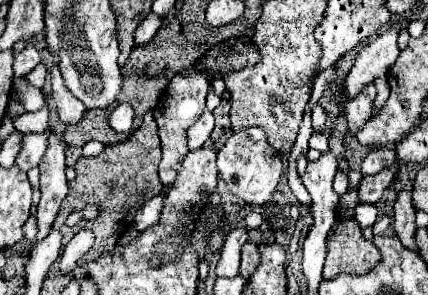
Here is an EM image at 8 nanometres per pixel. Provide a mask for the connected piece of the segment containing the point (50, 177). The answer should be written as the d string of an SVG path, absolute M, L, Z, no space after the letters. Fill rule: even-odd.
M49 127L49 141L47 141L47 151L43 155L43 161L39 163L41 171L41 201L37 205L37 235L33 245L27 245L25 251L21 253L23 263L29 261L31 249L47 237L51 231L51 225L59 213L63 197L69 193L67 189L67 179L65 179L65 145L61 137L55 133L55 129Z

